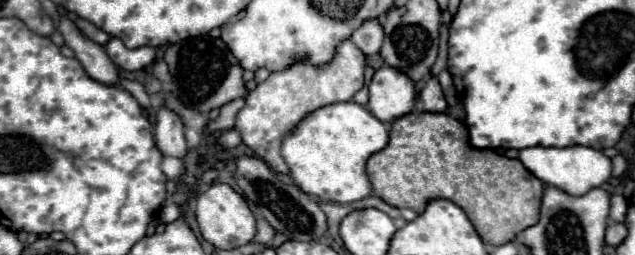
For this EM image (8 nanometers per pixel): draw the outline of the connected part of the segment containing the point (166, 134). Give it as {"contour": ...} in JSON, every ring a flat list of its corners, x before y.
{"contour":[[160,107,154,137,162,155,178,157,178,159,188,155,188,145,184,139,184,123,174,111]]}

